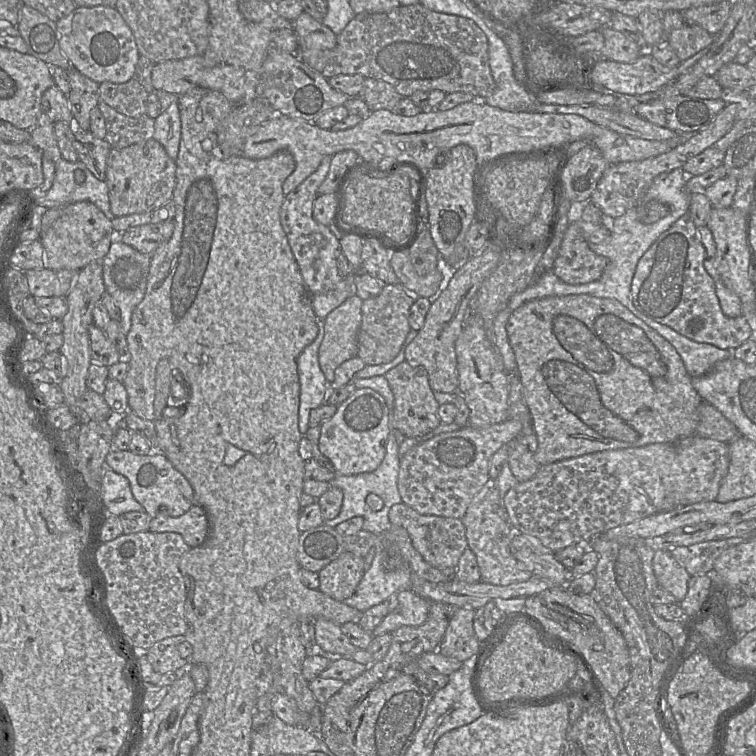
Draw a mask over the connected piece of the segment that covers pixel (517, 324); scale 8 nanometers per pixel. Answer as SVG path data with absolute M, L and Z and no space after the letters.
M584 294L534 299L514 310L508 319L506 329L518 365L525 403L532 416L532 425L538 441L535 460L540 466L606 450L637 448L653 443L672 443L696 435L698 407L703 399L693 387L692 377L683 360L666 339L617 300Z

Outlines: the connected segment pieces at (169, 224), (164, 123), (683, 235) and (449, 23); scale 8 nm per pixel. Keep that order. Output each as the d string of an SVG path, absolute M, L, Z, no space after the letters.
M173 221L150 223L127 229L120 234L120 239L140 253L151 255L160 245L171 238L173 231Z
M172 103L154 119L154 136L174 161L178 157L181 139L181 119L177 103Z
M688 212L640 258L631 283L632 301L645 316L695 342L735 350L751 338L751 327L744 316L729 318L723 313L715 282L704 268L705 258L705 248Z
M420 3L399 6L389 12L355 15L337 35L334 48L298 48L295 55L326 79L359 74L389 83L403 97L417 91L440 90L485 98L495 89L484 32L472 20L434 12Z

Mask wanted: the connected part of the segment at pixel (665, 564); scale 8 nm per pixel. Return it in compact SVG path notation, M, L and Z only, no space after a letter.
M669 550L655 551L652 565L659 587L670 592L677 599L677 603L681 602L687 595L691 577L685 567Z

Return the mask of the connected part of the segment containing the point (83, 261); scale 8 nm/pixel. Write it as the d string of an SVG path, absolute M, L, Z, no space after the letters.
M79 201L61 208L58 219L41 234L45 252L45 268L55 272L62 269L81 270L94 261L102 261L109 251L116 232L111 220L93 203Z

